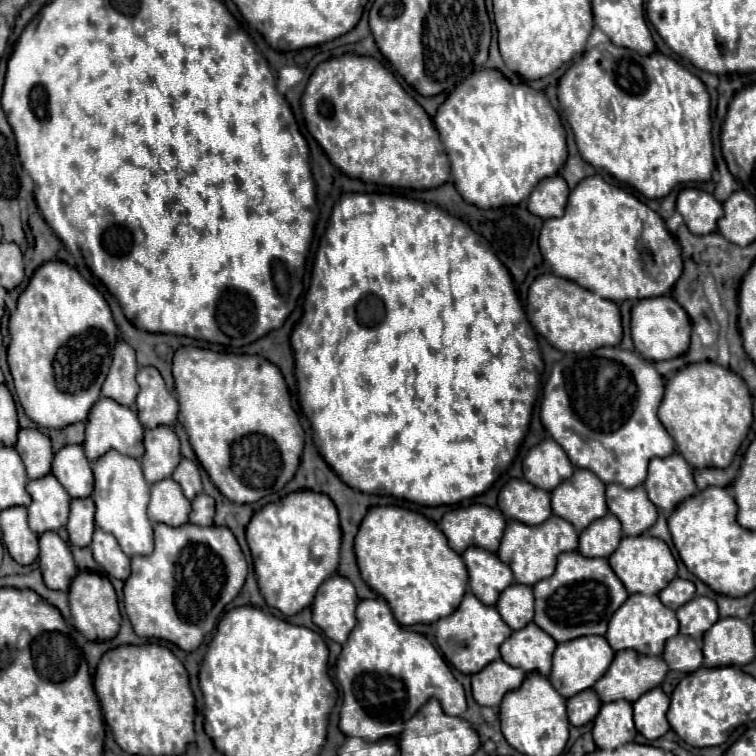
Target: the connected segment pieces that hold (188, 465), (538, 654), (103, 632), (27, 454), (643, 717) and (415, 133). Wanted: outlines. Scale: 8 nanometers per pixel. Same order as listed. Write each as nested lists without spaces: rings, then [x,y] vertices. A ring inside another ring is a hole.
[[[183,458],[183,460],[179,462],[179,466],[175,468],[175,472],[173,472],[171,478],[181,486],[183,494],[185,494],[189,500],[193,500],[197,494],[203,492],[199,468],[197,468],[195,462],[191,462],[191,460],[187,460],[187,458]]]
[[[527,624],[523,630],[517,630],[503,642],[501,658],[525,672],[539,672],[541,676],[549,676],[551,672],[551,656],[557,642],[543,632],[537,624]]]
[[[79,572],[75,576],[75,582],[69,590],[69,606],[71,606],[71,618],[73,626],[91,642],[103,642],[111,640],[121,626],[121,614],[117,604],[117,594],[109,582],[109,578],[97,574],[97,572]]]
[[[19,430],[19,440],[15,444],[15,450],[23,458],[23,464],[31,480],[51,472],[53,448],[49,436],[41,434],[39,430]]]
[[[661,688],[651,690],[651,694],[643,694],[643,698],[633,704],[633,710],[635,726],[647,740],[657,740],[669,730],[669,722],[665,718],[669,710],[669,696]]]
[[[345,54],[321,62],[309,78],[309,84],[301,96],[301,112],[309,134],[319,142],[319,146],[329,156],[331,164],[339,168],[349,178],[361,182],[429,190],[445,184],[449,180],[451,168],[443,142],[433,126],[429,114],[401,88],[397,78],[375,58]]]

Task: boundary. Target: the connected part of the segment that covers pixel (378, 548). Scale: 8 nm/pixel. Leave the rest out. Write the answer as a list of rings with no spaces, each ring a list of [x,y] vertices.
[[[377,506],[367,512],[355,536],[355,554],[361,570],[361,578],[369,584],[373,592],[383,596],[391,606],[395,618],[403,626],[413,624],[433,624],[439,618],[451,616],[467,592],[467,568],[455,550],[449,548],[445,534],[437,528],[433,520],[427,520],[423,514],[399,508],[399,506]]]

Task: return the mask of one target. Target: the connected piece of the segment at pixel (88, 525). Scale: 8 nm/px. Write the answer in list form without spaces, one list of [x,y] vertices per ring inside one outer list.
[[[91,498],[71,500],[71,518],[67,522],[73,546],[89,546],[95,530],[95,504]]]

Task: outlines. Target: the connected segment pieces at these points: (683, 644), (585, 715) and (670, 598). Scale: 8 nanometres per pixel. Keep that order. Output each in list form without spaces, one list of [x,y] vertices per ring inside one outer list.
[[[677,634],[675,638],[667,640],[663,658],[667,666],[671,666],[671,670],[683,672],[683,674],[691,674],[703,666],[701,644],[683,634]]]
[[[583,690],[583,694],[575,694],[575,698],[567,700],[569,722],[573,726],[583,726],[597,716],[599,708],[601,708],[601,702],[595,690]]]
[[[681,578],[671,580],[669,586],[659,592],[661,602],[671,610],[677,610],[685,602],[689,602],[693,596],[695,596],[695,584],[689,580],[681,580]]]

